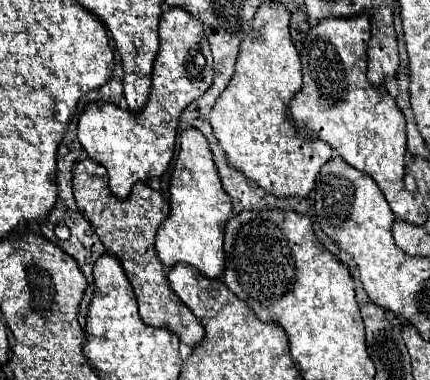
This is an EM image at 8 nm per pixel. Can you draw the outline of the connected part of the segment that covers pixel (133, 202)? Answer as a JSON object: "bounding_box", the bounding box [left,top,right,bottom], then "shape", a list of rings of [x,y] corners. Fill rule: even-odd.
{"bounding_box":[72,159,204,349],"shape":[[[84,159],[74,165],[72,183],[74,183],[74,199],[80,213],[90,221],[108,253],[120,259],[126,277],[134,287],[142,321],[150,327],[160,327],[176,333],[180,341],[190,349],[198,347],[204,341],[204,329],[200,321],[192,315],[192,311],[170,289],[166,271],[154,247],[158,227],[164,223],[164,217],[170,215],[168,201],[158,191],[154,191],[144,183],[136,183],[130,197],[126,201],[118,201],[108,187],[106,169],[92,159]]]}

